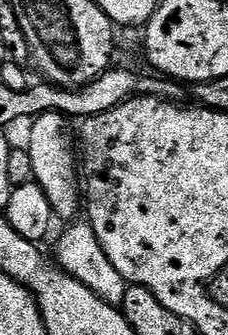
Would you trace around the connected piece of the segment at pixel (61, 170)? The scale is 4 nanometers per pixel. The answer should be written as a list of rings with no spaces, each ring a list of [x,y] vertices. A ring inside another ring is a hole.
[[[44,112],[33,122],[34,132],[28,152],[31,154],[33,180],[47,194],[51,210],[58,221],[73,222],[78,219],[77,211],[83,208],[83,184],[77,181],[79,156],[75,151],[75,128],[72,128],[70,117],[60,112]]]

